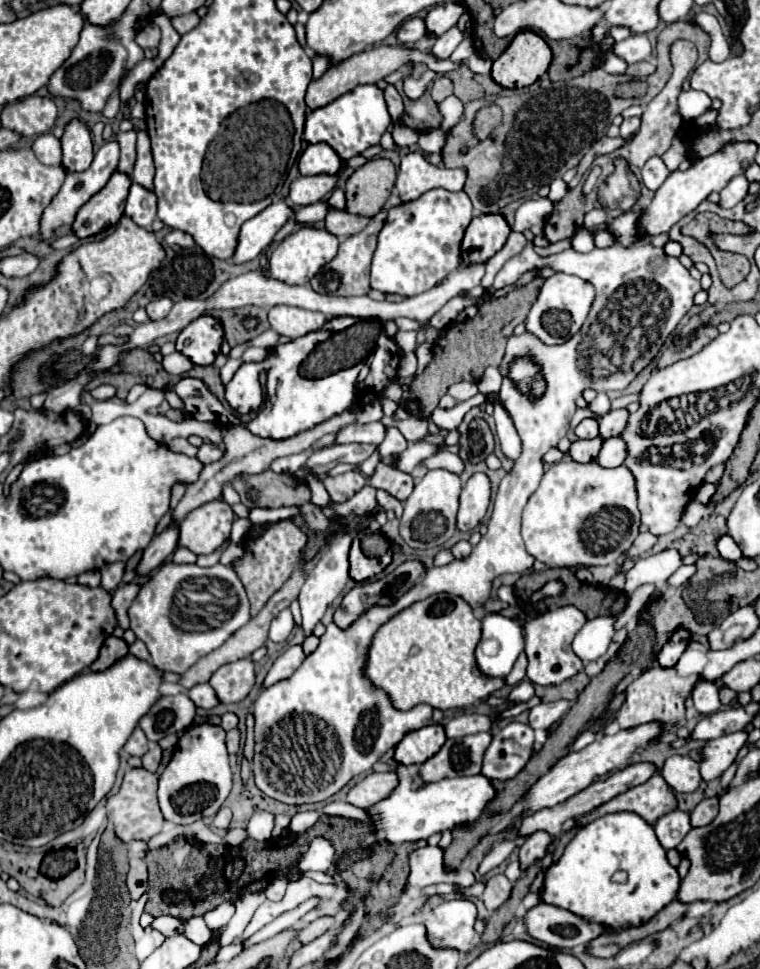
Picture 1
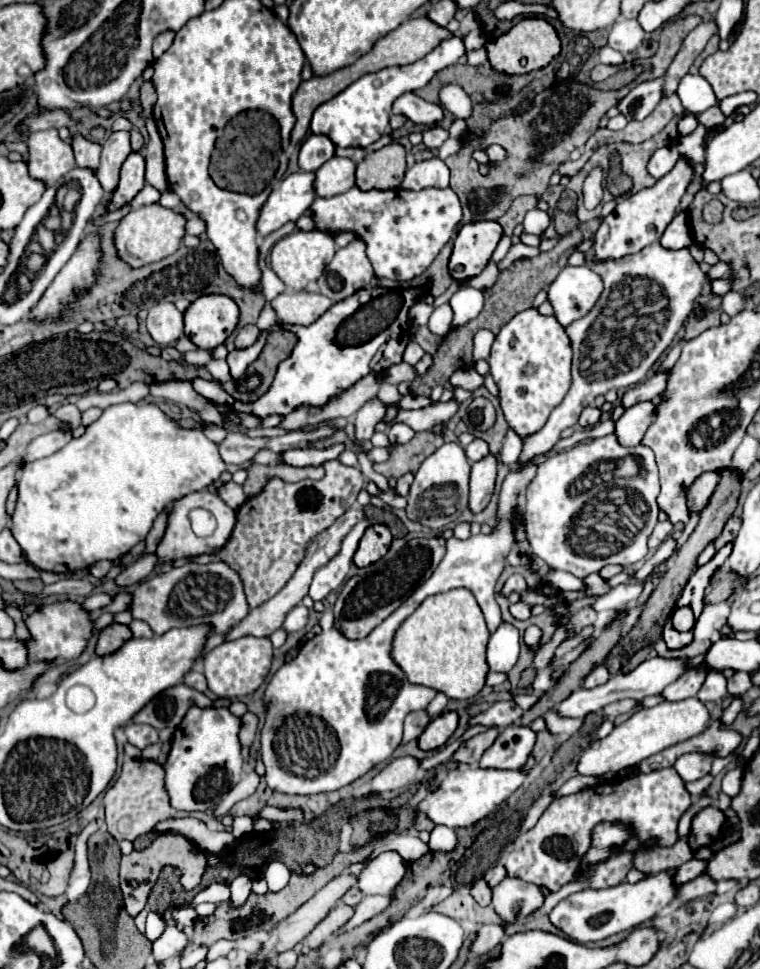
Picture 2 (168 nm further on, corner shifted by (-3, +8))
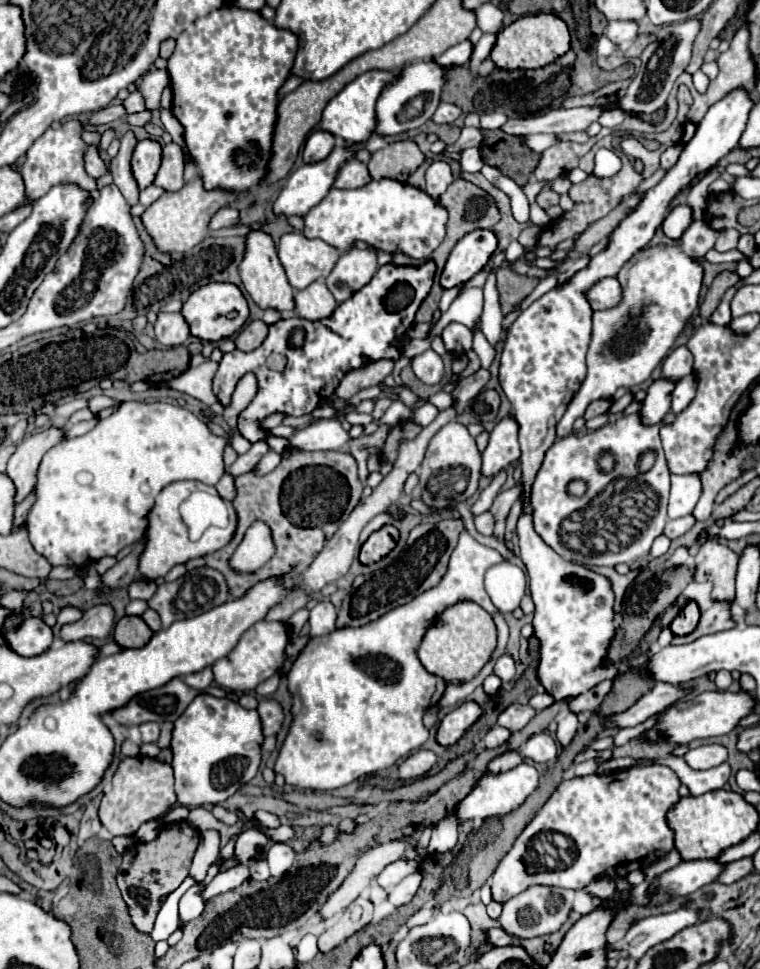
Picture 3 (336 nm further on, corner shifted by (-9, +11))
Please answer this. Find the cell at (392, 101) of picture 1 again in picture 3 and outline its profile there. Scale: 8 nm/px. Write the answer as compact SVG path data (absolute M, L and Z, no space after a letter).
M442 102L442 104L438 106L438 112L432 116L432 120L438 122L438 124L454 124L454 122L460 118L460 114L462 114L462 110L460 110L458 106Z

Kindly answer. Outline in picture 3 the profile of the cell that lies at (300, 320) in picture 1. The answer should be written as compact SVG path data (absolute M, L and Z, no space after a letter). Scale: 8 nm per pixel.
M324 280L312 282L308 288L296 292L296 310L294 314L306 320L322 320L330 316L336 308L336 300Z

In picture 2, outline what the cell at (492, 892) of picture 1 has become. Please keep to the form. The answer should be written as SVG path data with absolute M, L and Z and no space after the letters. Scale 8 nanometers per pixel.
M504 877L492 889L492 907L506 923L524 921L532 911L542 905L542 901L544 895L534 883L516 877Z

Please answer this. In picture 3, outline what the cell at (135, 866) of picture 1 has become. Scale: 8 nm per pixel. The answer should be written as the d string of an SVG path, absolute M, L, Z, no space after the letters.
M174 822L160 828L158 836L152 842L132 844L122 858L116 882L122 892L124 902L128 904L132 924L138 932L150 934L154 928L156 914L160 912L162 898L172 894L188 876L194 852L200 842L200 832L194 830L188 822Z

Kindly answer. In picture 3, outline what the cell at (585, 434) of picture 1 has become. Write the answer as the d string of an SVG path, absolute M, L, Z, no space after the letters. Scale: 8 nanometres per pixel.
M614 398L594 400L594 402L588 406L588 410L586 410L584 418L586 418L586 420L590 420L590 418L594 418L594 416L598 416L598 414L606 414L606 412L610 410L610 406L612 406L612 404L614 404Z

